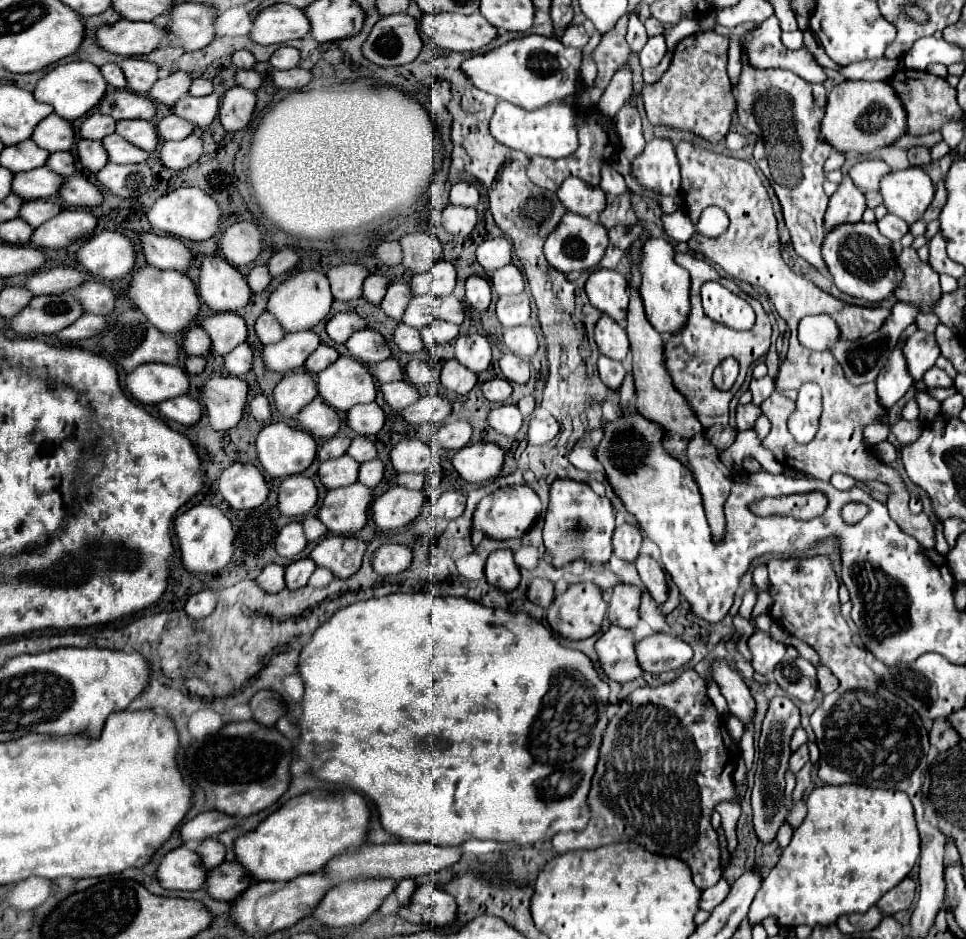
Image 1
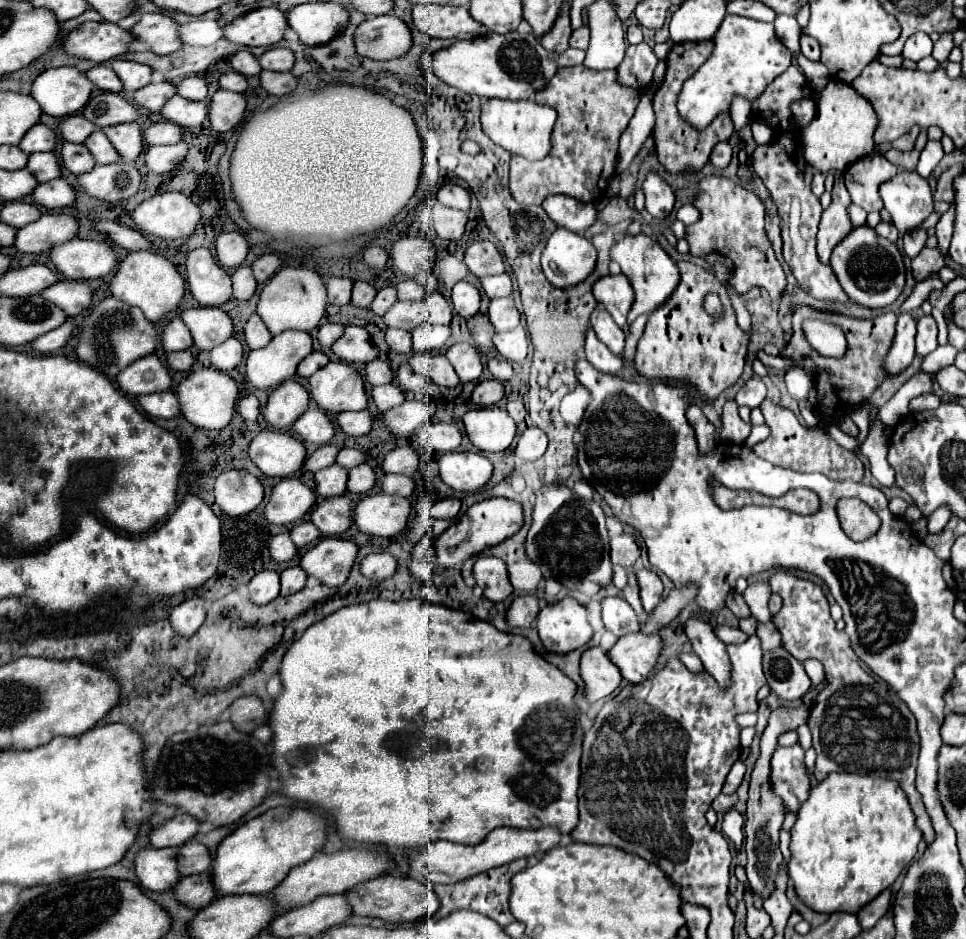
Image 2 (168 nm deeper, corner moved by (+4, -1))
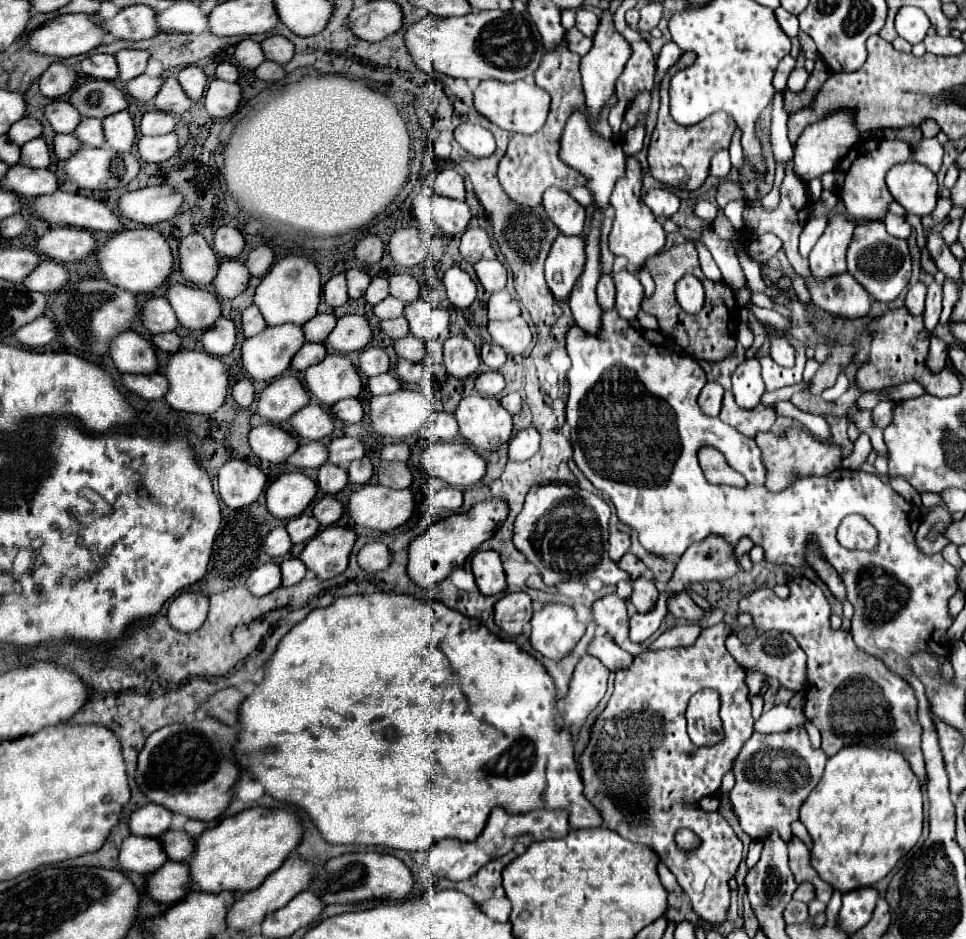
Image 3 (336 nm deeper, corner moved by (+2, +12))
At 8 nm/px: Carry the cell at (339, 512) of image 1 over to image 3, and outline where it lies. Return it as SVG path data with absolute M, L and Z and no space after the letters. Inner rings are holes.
M326 495L326 497L322 497L322 499L314 505L312 513L314 513L314 517L320 521L322 527L328 527L328 525L334 525L334 523L342 517L344 505L342 505L336 497Z

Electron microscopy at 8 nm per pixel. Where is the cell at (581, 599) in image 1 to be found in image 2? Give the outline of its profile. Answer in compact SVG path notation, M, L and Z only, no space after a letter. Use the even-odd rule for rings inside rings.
M574 598L544 606L536 618L536 630L544 650L560 656L584 646L592 638L586 610Z

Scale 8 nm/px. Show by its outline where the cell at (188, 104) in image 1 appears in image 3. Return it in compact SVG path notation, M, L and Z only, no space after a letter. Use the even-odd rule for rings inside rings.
M166 77L160 93L154 99L154 105L166 113L184 113L194 105L194 101L182 91L176 77Z

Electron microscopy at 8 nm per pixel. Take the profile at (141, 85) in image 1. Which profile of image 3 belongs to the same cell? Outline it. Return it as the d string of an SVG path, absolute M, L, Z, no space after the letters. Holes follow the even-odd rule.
M134 49L118 51L116 61L118 61L118 69L120 69L120 79L130 81L130 79L138 77L140 73L144 73L148 59L150 59L148 51L134 51Z

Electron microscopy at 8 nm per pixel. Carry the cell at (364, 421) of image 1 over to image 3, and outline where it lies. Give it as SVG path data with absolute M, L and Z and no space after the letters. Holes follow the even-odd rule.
M358 399L338 401L336 405L332 405L332 413L346 423L360 423L364 417L364 409L362 409L362 403Z

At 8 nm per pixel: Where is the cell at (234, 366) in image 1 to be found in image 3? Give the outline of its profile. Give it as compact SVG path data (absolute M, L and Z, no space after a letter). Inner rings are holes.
M220 317L220 321L216 321L212 329L204 331L202 343L210 355L216 355L216 357L228 355L236 345L236 325L230 319Z

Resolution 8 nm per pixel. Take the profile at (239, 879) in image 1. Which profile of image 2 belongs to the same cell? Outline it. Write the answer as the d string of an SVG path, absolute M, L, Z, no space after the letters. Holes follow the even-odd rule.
M208 874L182 876L172 892L180 904L194 908L194 910L204 908L206 904L210 904L216 898L216 890L214 890Z

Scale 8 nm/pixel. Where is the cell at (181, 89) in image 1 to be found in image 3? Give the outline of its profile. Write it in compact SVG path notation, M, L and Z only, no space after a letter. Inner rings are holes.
M138 75L136 79L126 83L126 91L138 99L138 101L152 101L156 93L160 91L164 83L164 77L148 77L148 75Z

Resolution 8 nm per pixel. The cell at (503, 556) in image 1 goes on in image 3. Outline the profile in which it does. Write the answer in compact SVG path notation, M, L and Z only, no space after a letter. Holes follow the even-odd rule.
M478 551L472 557L472 573L484 595L498 595L506 589L506 573L498 551Z

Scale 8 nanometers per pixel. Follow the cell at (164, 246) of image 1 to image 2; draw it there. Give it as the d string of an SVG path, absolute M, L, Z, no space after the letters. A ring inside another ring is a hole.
M96 220L94 222L96 232L106 234L110 238L110 242L126 248L126 250L148 250L150 242L136 230L120 226L118 222L110 222L110 220Z

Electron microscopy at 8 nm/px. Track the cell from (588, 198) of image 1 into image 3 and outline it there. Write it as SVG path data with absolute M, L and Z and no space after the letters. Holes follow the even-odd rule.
M550 187L542 201L546 215L564 235L580 235L586 221L586 209L566 191Z

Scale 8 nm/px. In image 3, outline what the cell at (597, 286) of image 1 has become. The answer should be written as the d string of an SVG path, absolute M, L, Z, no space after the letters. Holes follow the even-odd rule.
M624 269L620 273L614 273L612 279L616 285L616 311L624 319L634 319L644 297L638 277Z

